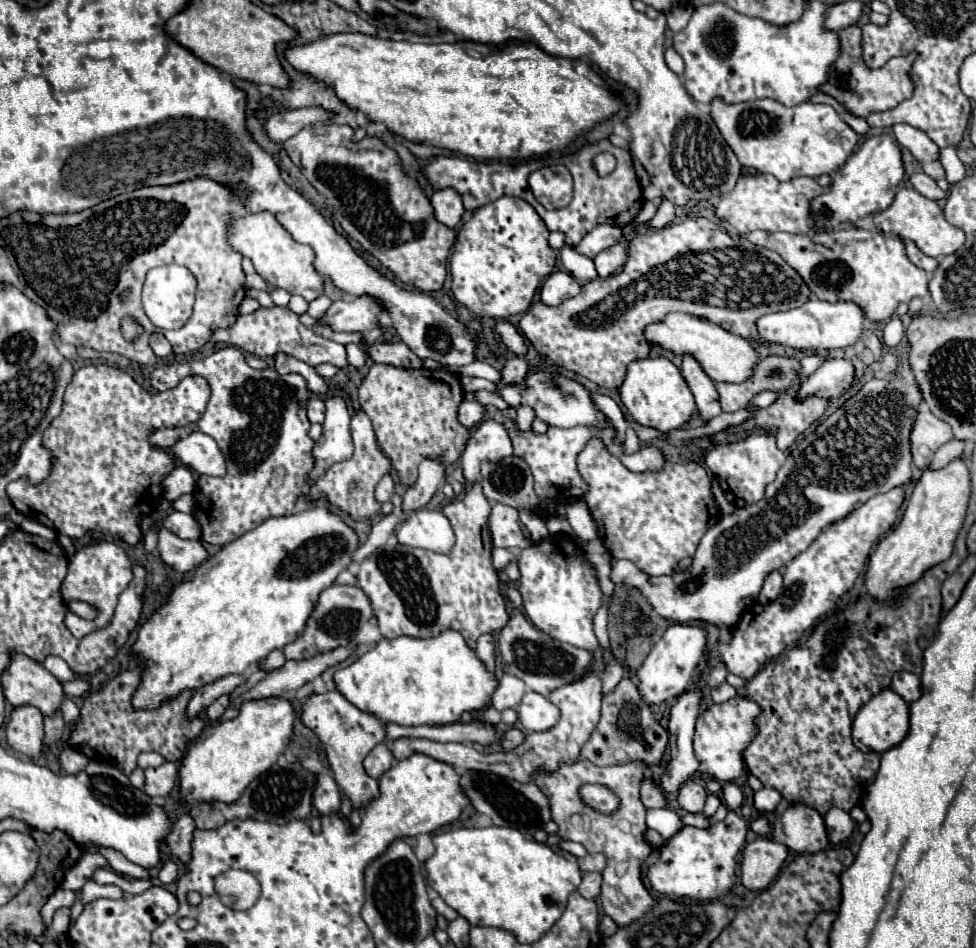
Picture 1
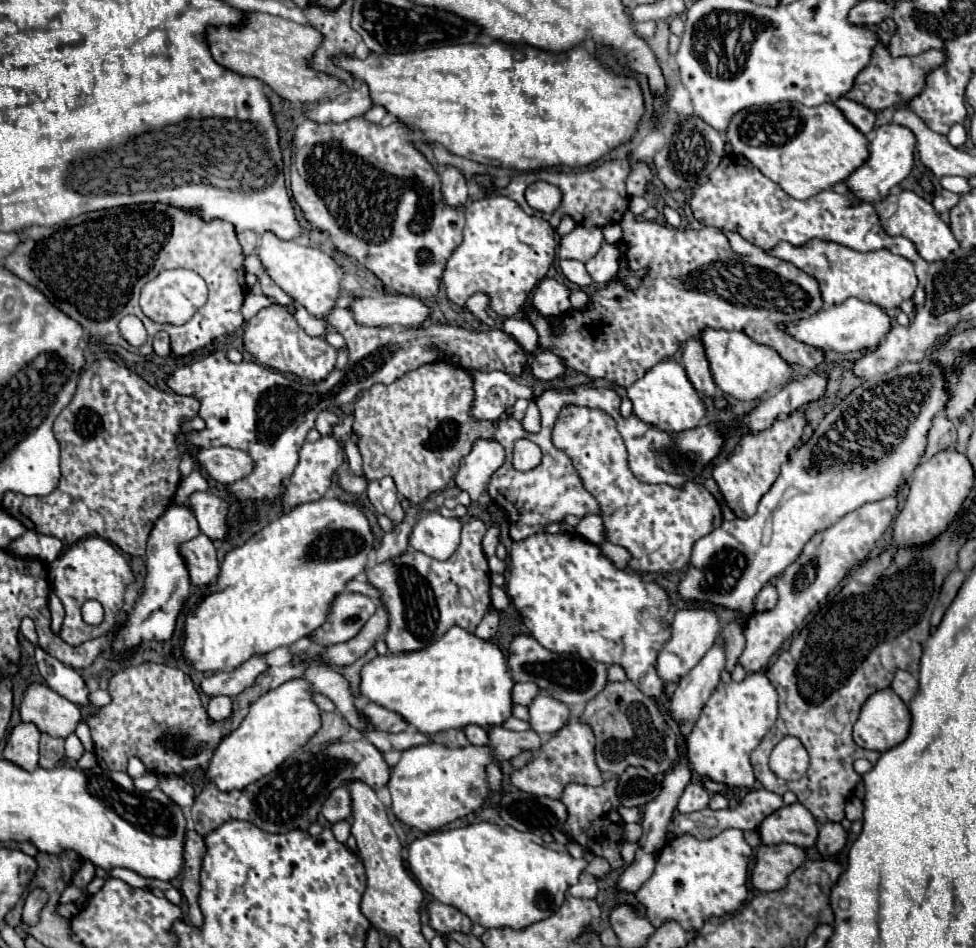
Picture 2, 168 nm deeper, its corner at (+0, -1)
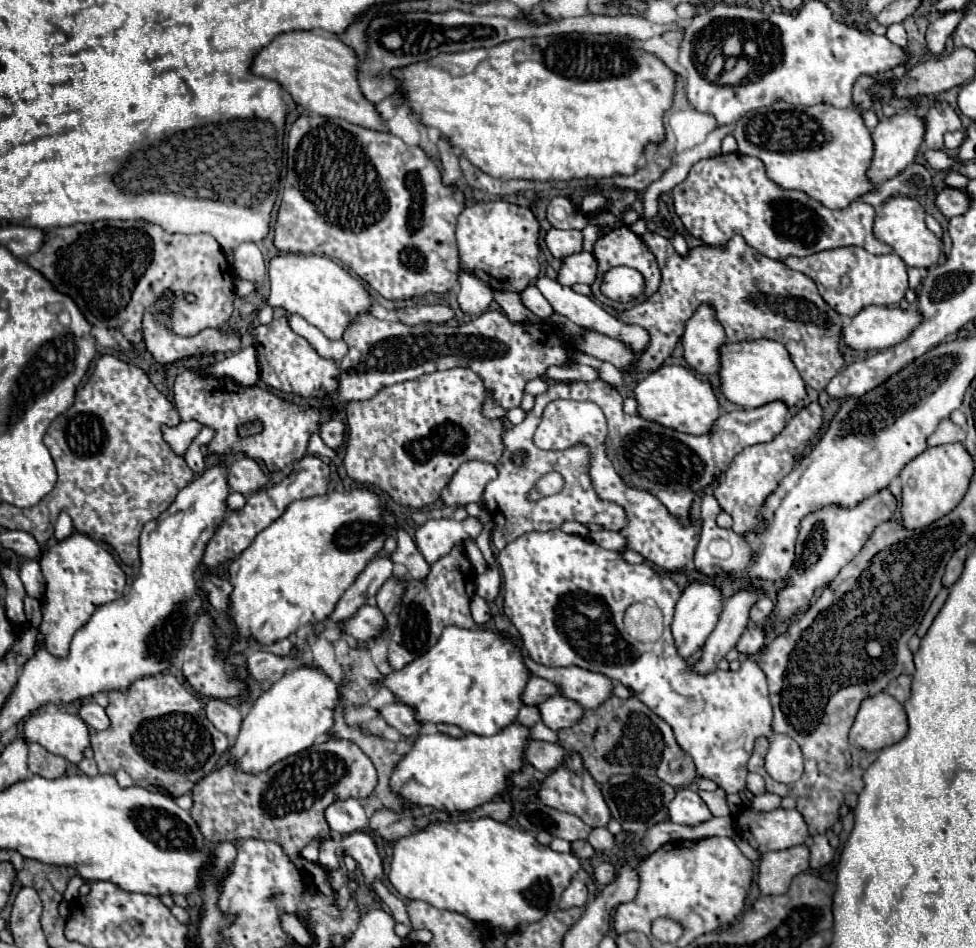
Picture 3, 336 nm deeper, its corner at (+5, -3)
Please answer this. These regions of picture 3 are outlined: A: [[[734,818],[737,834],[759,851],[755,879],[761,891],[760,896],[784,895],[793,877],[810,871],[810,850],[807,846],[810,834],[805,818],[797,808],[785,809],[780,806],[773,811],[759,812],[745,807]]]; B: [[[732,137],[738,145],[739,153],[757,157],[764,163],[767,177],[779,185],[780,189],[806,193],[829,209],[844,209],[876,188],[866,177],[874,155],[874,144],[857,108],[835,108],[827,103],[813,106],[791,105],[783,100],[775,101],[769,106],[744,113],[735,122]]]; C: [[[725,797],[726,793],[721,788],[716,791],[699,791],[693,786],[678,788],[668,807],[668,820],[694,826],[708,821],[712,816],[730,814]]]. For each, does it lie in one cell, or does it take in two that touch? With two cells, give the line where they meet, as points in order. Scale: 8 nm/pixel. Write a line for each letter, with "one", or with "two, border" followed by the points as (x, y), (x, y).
A: two, border (806, 844), (797, 844), (777, 850), (767, 850), (760, 854)
B: one
C: two, border (698, 790), (697, 794), (712, 815)

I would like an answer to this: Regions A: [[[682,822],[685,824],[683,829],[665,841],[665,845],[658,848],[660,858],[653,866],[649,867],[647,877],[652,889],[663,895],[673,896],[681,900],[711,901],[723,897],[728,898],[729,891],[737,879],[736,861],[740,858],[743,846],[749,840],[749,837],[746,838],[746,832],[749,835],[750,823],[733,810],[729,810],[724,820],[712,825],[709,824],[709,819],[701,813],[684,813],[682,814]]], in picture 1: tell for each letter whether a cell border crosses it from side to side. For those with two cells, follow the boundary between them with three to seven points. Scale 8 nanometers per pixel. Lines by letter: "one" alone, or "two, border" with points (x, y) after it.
A: two, border (684, 825), (694, 825), (696, 827), (706, 827), (709, 825)

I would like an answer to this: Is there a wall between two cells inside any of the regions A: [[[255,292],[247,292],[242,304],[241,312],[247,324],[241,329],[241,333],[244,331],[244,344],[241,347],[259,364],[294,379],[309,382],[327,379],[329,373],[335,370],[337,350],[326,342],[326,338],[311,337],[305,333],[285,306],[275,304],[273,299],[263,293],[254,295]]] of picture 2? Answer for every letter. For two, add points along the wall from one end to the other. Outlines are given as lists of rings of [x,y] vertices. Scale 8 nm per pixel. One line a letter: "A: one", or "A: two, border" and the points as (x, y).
A: two, border (274, 304), (272, 303), (262, 308), (246, 322)

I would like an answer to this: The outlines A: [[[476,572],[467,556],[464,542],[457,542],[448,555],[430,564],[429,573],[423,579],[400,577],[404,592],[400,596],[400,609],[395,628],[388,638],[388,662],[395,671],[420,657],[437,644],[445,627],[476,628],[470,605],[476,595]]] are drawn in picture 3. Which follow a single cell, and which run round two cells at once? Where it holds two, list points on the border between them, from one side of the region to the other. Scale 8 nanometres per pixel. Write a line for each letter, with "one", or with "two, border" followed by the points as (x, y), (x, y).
A: one

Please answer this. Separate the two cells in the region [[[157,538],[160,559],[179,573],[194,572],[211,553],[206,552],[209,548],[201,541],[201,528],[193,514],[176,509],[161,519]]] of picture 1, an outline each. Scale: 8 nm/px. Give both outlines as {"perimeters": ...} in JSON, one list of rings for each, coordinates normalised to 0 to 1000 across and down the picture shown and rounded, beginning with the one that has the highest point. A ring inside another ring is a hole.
{"perimeters":[[[[177,537],[175,542],[171,542],[165,547],[165,556],[171,557],[174,561],[188,569],[206,569],[206,557],[200,546],[198,546],[198,542],[193,543]]],[[[164,556],[161,568],[164,590],[183,604],[199,603],[200,598],[214,589],[216,583],[211,582],[214,578],[206,569],[188,569],[171,557]]]]}

